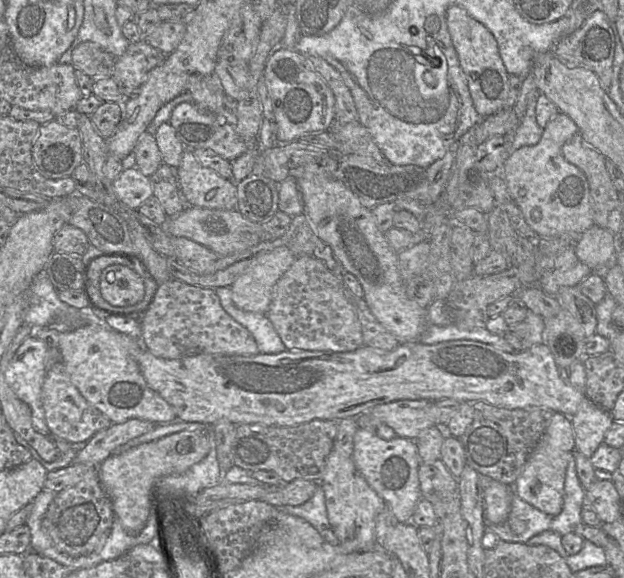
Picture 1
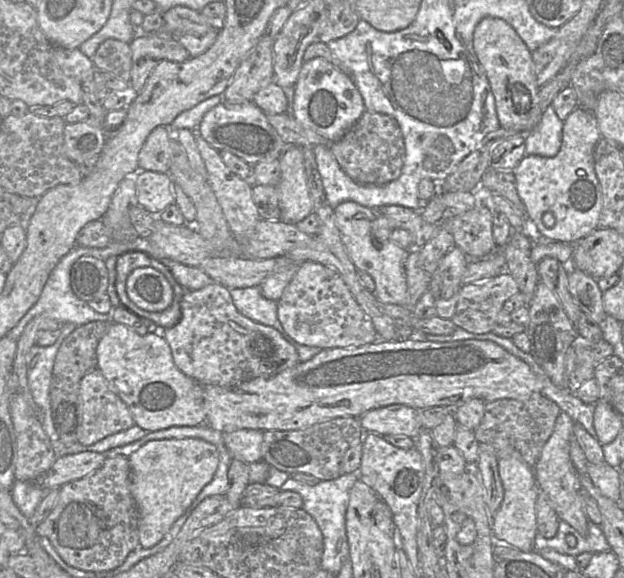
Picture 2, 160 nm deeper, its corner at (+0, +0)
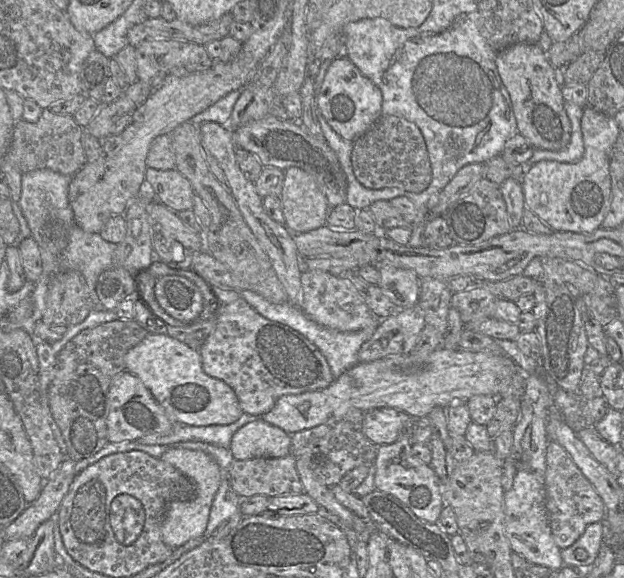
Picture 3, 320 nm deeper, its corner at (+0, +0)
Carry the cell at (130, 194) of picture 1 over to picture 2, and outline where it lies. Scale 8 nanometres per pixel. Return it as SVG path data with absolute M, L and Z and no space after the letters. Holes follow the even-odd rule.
M144 170L136 177L135 184L139 205L151 214L175 204L174 181L168 173Z

